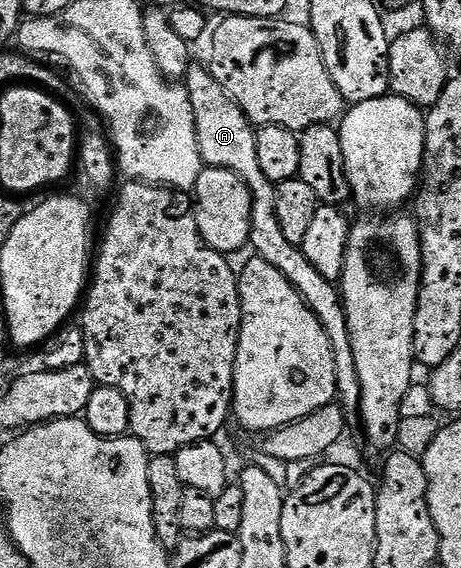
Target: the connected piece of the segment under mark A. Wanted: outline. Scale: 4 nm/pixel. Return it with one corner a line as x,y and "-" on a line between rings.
192,64
185,78
185,88
189,95
189,103
193,103
193,123
197,127
197,147
201,151
204,166
213,169
233,171
251,192
251,240
250,248
254,256
265,259
265,263
273,263
289,283
305,299
305,303
317,315
321,327
325,327
325,335
329,335
329,347
333,347
333,363
335,364
335,392
337,404
347,415
358,414
361,403
361,379
357,379
357,363
353,359
353,343
349,335
349,323
345,315
345,307
340,290
330,281
326,281
309,259
305,259
300,246
289,243
281,232
281,223
277,223
276,182
265,179
265,171
261,171
261,163
257,163
256,126
241,111
241,107
217,83
206,64

